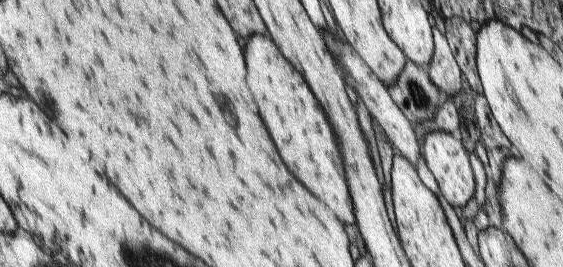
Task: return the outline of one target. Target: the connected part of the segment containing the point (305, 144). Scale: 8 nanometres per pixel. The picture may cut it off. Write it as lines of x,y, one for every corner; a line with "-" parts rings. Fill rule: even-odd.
253,34
245,48
249,48
249,84
253,84
257,100
261,100
261,112
265,112
269,128
273,128
273,140
277,140
277,150
285,156
285,164
289,164
289,168
293,168
293,172
297,172
297,176
317,192
317,198
321,198
329,208
337,208
337,216
341,216
341,220
355,224
339,143
317,98
269,34

